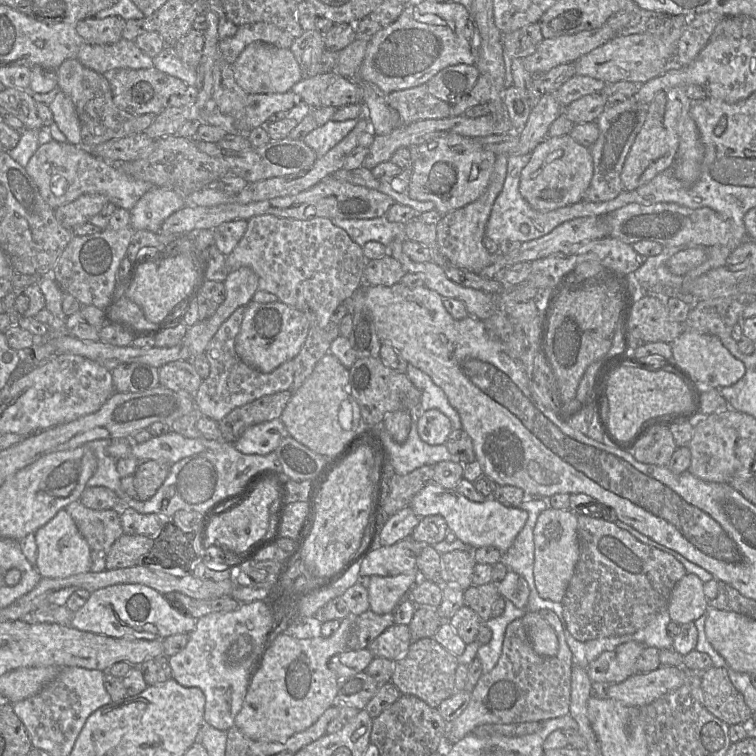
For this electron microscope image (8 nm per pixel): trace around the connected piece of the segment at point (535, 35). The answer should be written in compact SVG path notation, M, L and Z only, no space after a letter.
M538 22L527 25L511 33L502 34L502 43L506 54L512 59L524 59L533 54L543 40Z

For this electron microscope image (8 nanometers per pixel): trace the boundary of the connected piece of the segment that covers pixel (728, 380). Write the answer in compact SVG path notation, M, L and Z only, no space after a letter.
M685 330L671 343L672 361L686 370L703 388L718 389L739 381L746 372L743 362L735 358L719 337Z

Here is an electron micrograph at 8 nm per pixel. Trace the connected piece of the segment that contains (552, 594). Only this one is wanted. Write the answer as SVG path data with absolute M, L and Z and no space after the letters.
M549 507L537 518L534 534L534 582L541 598L561 602L579 560L578 516Z

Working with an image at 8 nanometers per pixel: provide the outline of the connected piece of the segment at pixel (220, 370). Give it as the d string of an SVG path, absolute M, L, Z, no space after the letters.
M246 307L237 308L221 324L205 350L210 374L206 379L202 380L194 401L201 415L216 422L227 416L233 409L248 404L260 397L288 391L293 383L293 360L281 364L270 373L262 373L248 366L237 355L235 351L235 338L240 331L245 309Z

